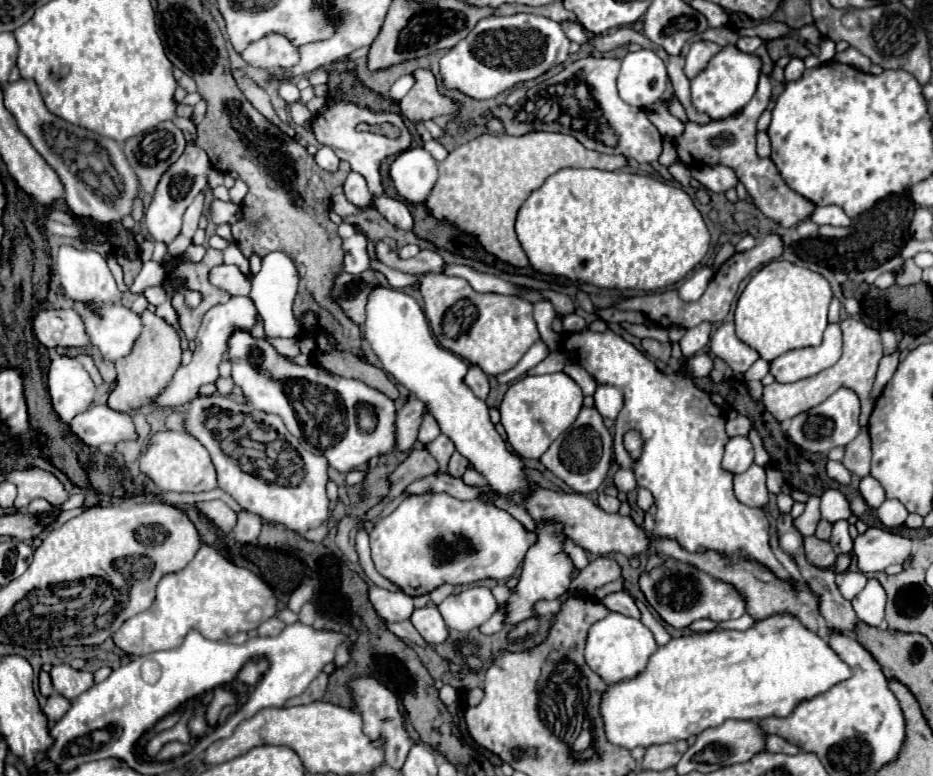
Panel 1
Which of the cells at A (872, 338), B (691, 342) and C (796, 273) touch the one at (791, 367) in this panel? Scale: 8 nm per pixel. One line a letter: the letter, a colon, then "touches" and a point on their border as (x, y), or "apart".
A: touches (808, 377)
B: apart
C: touches (802, 347)

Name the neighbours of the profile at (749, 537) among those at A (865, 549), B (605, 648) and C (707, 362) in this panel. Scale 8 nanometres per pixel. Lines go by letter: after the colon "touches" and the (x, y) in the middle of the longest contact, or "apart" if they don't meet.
A: apart
B: apart
C: touches (689, 369)

